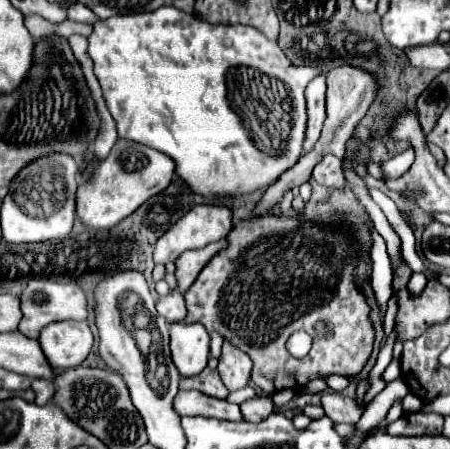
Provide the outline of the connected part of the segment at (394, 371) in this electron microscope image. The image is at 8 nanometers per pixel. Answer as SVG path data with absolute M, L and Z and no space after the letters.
M393 359L388 368L384 370L384 374L382 374L382 378L384 378L384 382L392 382L394 378L400 378L401 376L401 366L399 359Z

